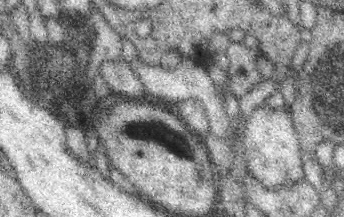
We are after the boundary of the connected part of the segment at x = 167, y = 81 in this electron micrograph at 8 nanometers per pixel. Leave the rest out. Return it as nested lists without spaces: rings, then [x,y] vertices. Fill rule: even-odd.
[[[181,58],[179,64],[173,69],[164,69],[159,63],[130,63],[133,70],[141,77],[148,93],[165,98],[166,101],[177,100],[182,102],[189,98],[198,99],[204,106],[208,118],[208,132],[218,136],[220,139],[228,137],[228,129],[231,126],[232,117],[225,111],[222,95],[219,94],[214,80],[200,62],[192,59]]]

